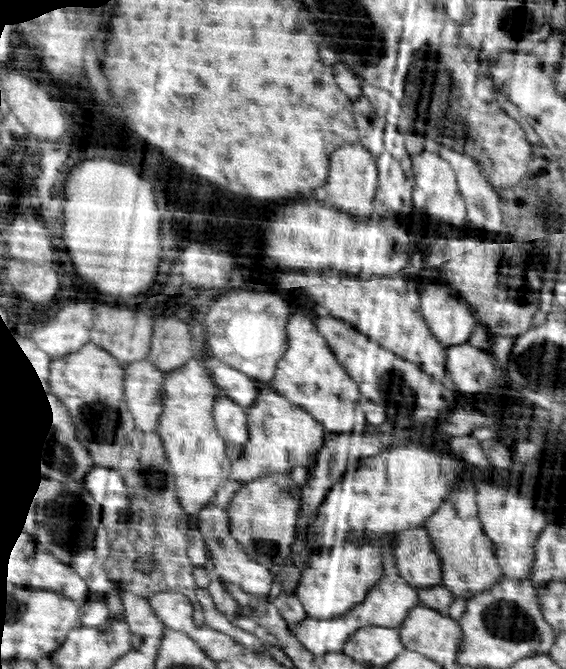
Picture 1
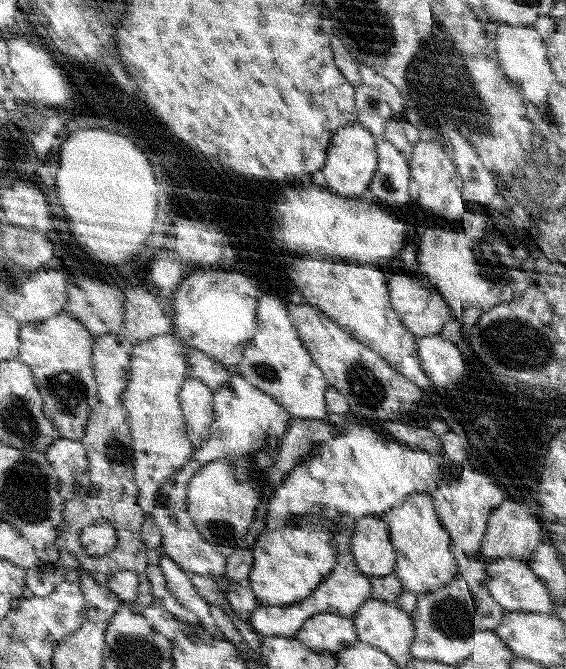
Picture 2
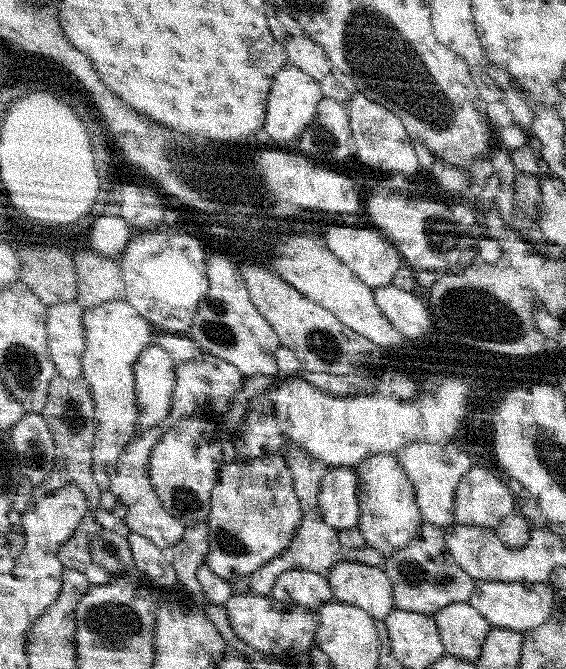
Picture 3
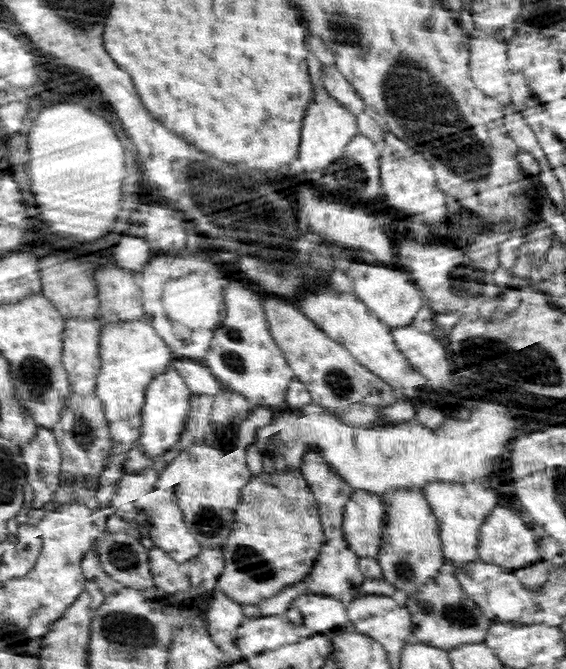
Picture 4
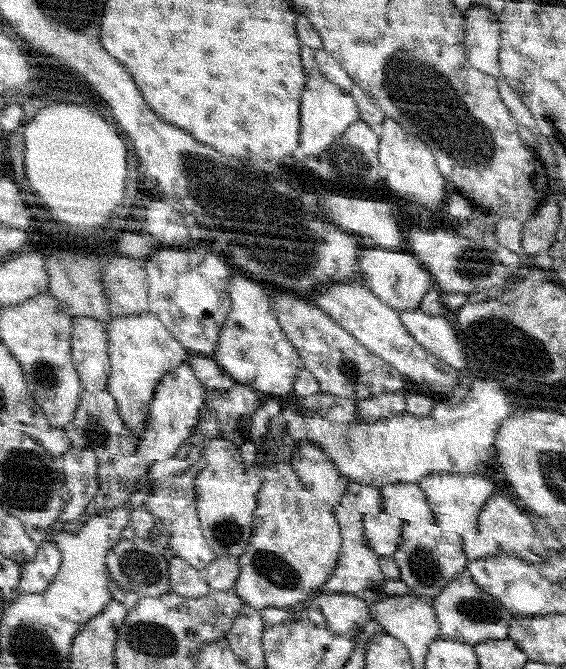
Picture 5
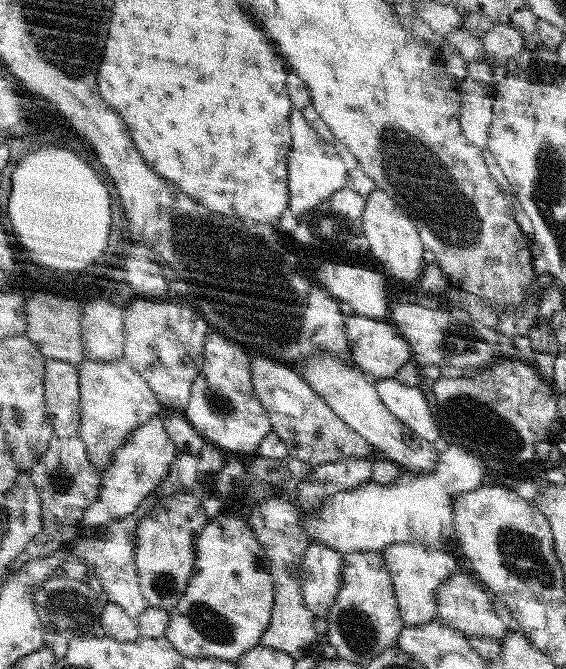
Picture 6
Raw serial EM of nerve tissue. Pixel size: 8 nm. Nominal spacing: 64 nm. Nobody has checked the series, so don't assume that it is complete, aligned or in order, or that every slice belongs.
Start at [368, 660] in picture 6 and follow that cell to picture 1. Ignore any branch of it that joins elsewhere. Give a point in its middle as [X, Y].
[470, 566]

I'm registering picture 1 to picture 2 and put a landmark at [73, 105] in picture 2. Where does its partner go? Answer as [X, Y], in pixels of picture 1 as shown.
[72, 136]

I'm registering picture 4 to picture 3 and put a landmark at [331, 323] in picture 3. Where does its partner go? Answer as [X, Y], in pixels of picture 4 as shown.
[346, 360]

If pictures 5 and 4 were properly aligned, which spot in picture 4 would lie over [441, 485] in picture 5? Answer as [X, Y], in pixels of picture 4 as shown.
[447, 495]

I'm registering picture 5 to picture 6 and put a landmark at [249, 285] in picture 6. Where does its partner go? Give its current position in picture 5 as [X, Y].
[269, 226]

